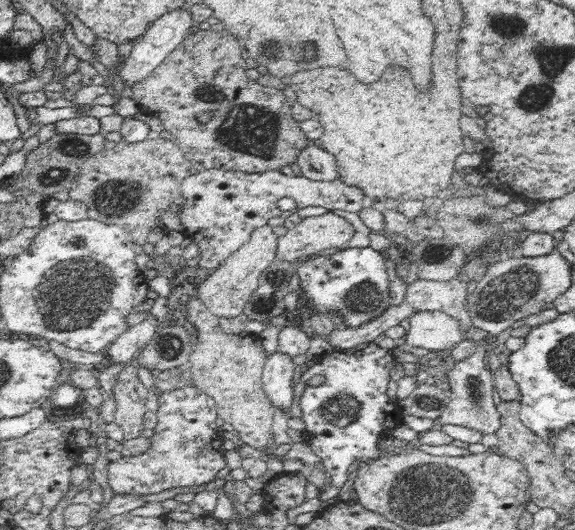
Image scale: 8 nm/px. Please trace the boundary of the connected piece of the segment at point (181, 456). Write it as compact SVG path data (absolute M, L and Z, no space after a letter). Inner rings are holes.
M195 385L182 386L176 390L157 393L158 408L157 424L154 427L154 434L150 437L151 447L142 454L135 456L122 456L117 461L104 462L107 468L107 482L109 489L116 494L157 494L173 488L186 488L190 486L200 486L208 484L210 480L215 480L215 476L221 473L226 467L224 460L223 445L220 444L220 436L213 436L216 430L216 408L214 408L214 399Z

